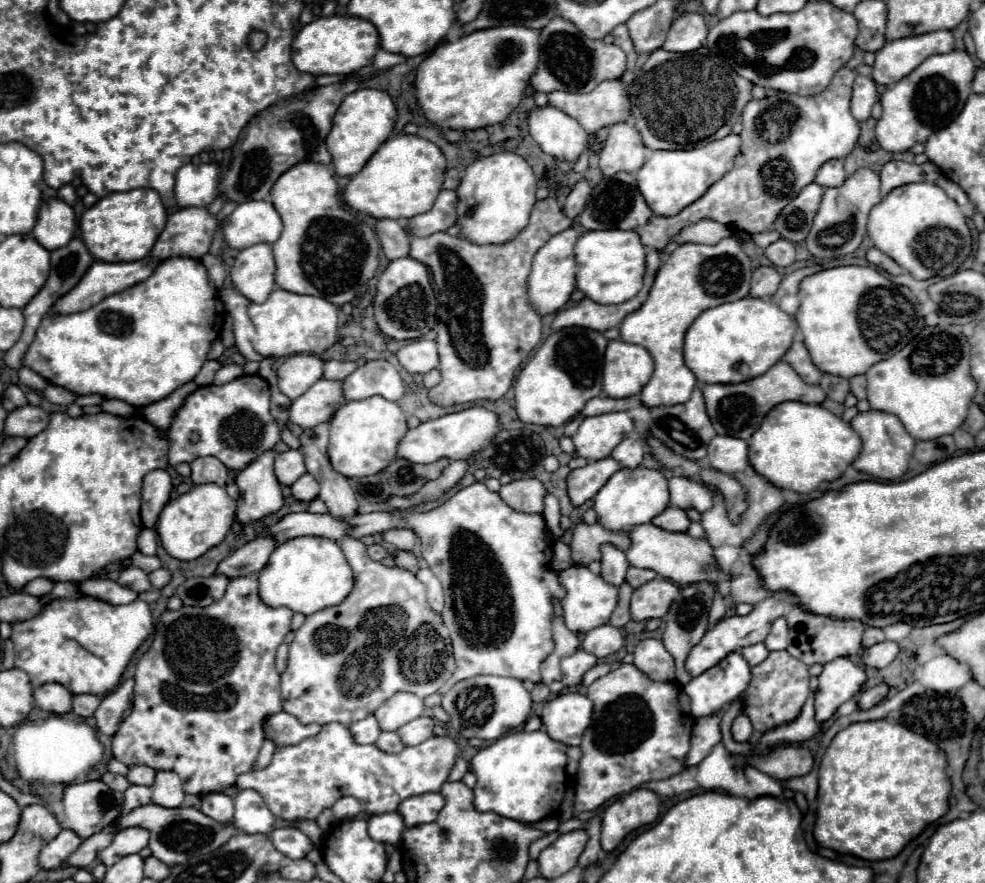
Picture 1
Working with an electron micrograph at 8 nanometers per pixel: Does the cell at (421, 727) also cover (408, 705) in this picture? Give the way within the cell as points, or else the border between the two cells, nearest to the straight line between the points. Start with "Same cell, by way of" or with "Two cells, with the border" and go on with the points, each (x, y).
Two cells, with the border (397, 731), (401, 726), (405, 726), (405, 724), (415, 720), (415, 718), (420, 718), (425, 713)

